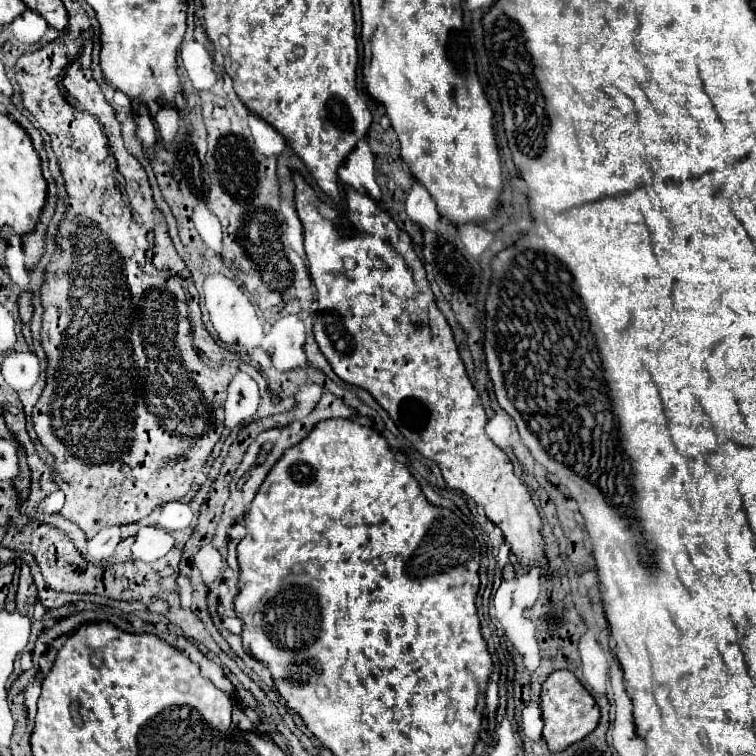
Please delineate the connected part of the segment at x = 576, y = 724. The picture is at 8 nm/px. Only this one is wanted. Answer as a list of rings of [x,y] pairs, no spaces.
[[[566,669],[552,673],[544,681],[542,693],[540,693],[540,709],[542,709],[542,719],[544,719],[542,735],[550,751],[564,751],[572,743],[584,739],[590,731],[596,729],[598,719],[600,719],[600,709],[594,697],[590,695],[590,691],[586,691],[582,683],[574,677],[574,673]]]

